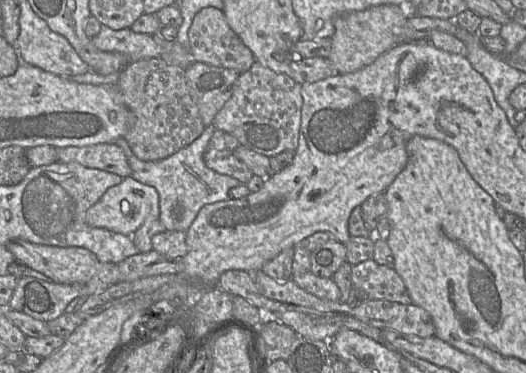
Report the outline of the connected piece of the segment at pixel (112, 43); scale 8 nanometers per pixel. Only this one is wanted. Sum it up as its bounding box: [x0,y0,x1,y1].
[91,25,165,62]

